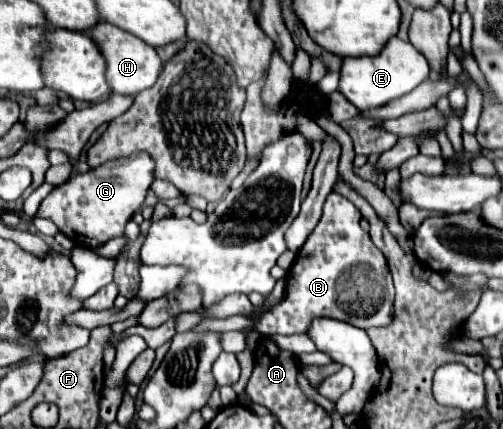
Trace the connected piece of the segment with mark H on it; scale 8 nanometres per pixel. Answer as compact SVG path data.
M101 22L91 30L91 38L99 44L99 48L103 50L105 58L107 58L107 80L109 86L123 96L137 96L141 90L151 88L157 78L161 76L163 70L163 62L159 58L159 54L155 52L153 46L145 44L141 38L109 24L109 22Z

